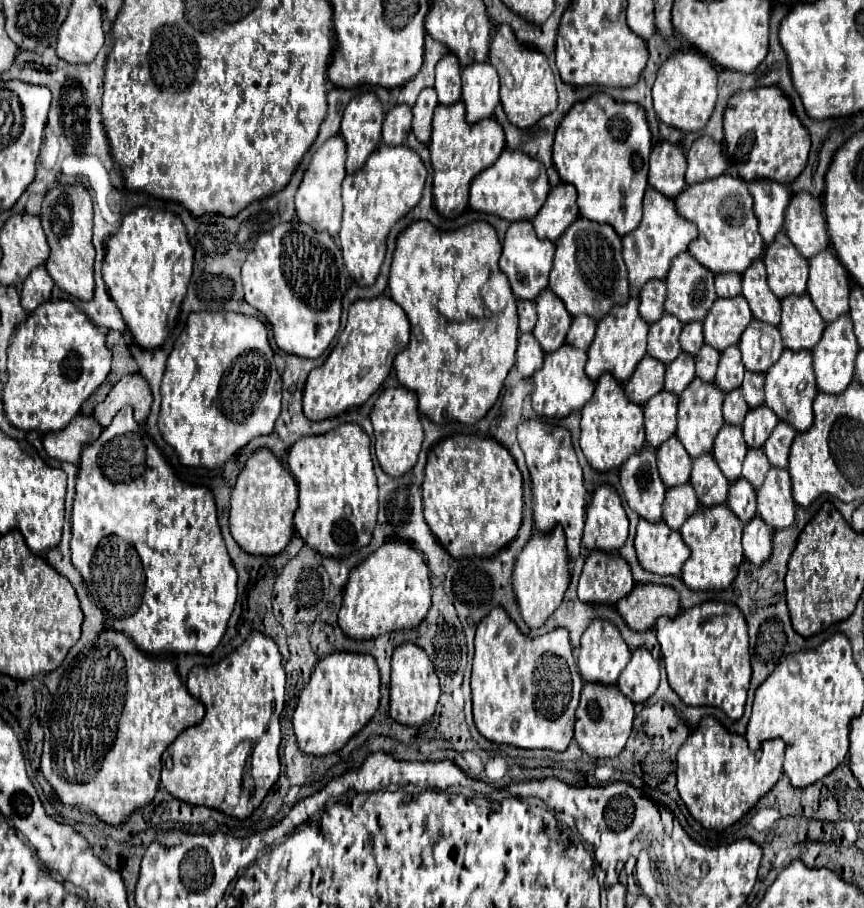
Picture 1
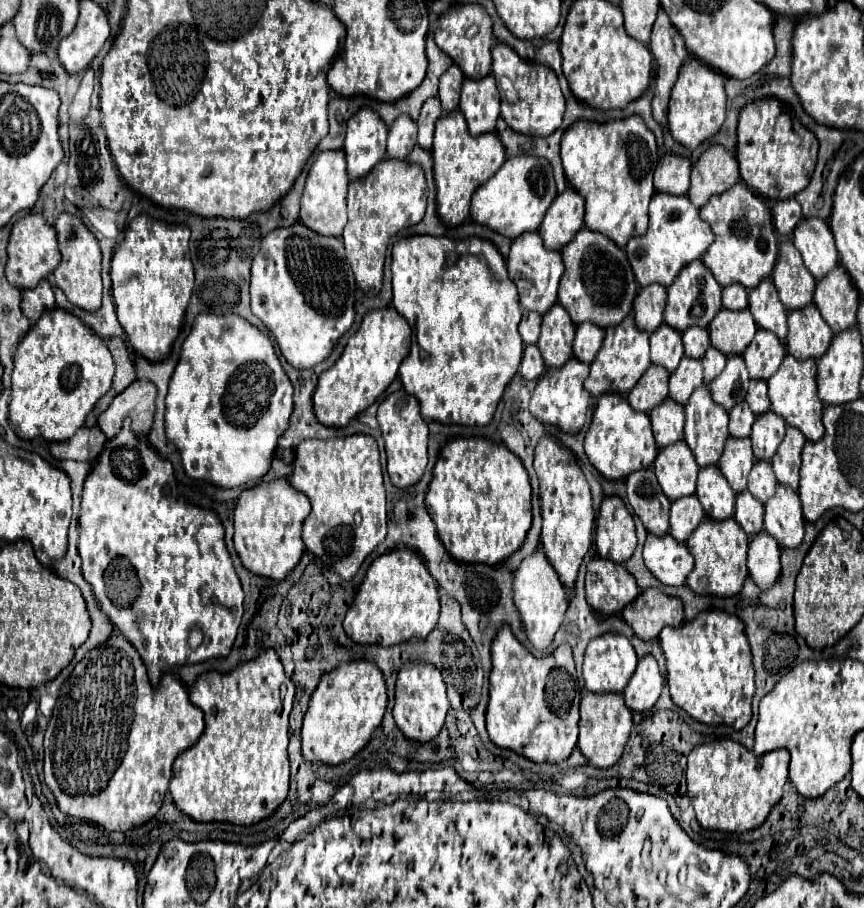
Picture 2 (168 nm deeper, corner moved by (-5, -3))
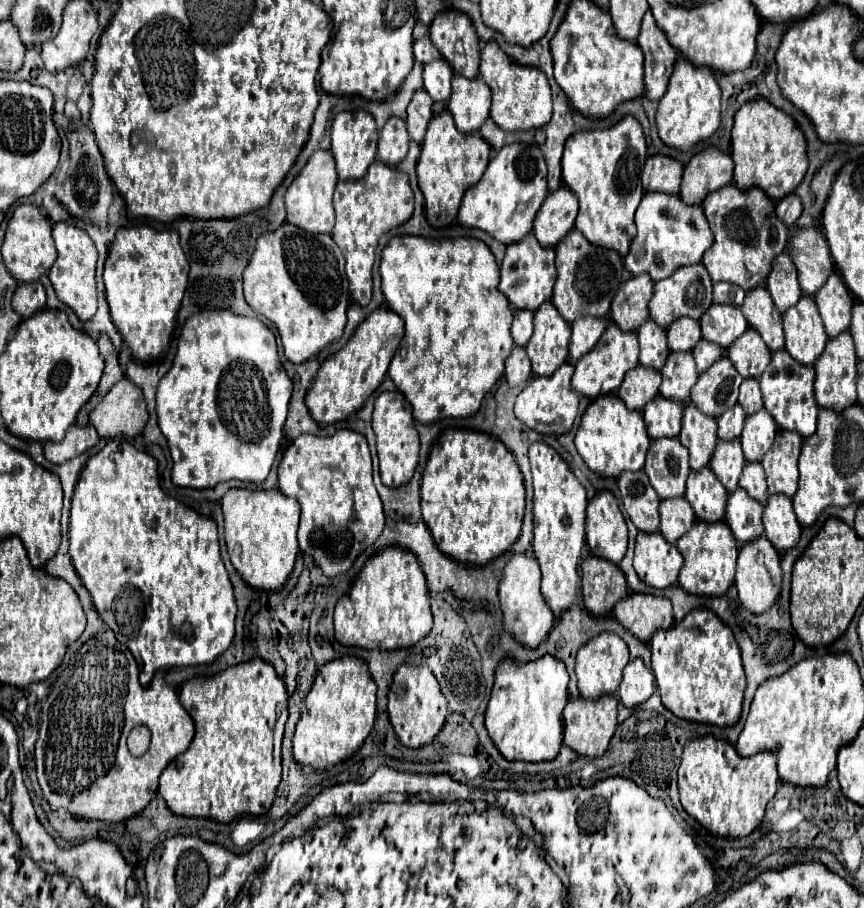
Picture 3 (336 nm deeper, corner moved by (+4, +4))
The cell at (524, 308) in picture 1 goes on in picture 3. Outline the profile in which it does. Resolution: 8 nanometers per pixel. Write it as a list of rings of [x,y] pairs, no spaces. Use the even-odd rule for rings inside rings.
[[[519,309],[513,313],[513,325],[511,325],[511,335],[517,345],[527,345],[527,341],[533,335],[533,311],[529,309]]]

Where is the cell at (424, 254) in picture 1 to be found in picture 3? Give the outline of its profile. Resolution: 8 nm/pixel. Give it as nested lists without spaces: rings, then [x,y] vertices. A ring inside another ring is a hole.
[[[417,235],[393,237],[383,249],[381,259],[383,295],[391,311],[405,321],[403,345],[399,345],[389,365],[389,377],[397,389],[411,401],[413,417],[419,423],[431,423],[445,417],[473,417],[485,393],[505,371],[505,359],[513,349],[509,333],[513,311],[503,293],[497,291],[499,265],[491,249],[479,239],[429,239]]]

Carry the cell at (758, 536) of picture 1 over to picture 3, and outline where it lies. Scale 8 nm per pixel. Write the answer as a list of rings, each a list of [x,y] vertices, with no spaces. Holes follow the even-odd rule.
[[[757,537],[747,541],[739,549],[739,559],[737,559],[737,575],[735,575],[735,587],[739,591],[741,605],[749,609],[751,613],[763,613],[767,611],[775,599],[779,597],[781,589],[781,567],[779,567],[779,551],[765,539]]]

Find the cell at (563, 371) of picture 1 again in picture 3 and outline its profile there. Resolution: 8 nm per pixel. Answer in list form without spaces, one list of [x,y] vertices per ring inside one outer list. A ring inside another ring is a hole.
[[[567,361],[549,377],[533,377],[533,381],[529,381],[529,385],[517,397],[515,415],[537,433],[545,433],[545,435],[567,433],[577,417],[577,405],[579,405],[579,393],[571,389],[573,371],[575,371],[573,363]]]

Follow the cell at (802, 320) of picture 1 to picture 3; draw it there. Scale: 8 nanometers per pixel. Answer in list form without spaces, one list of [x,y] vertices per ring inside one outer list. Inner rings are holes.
[[[803,295],[797,305],[783,313],[783,329],[785,349],[803,365],[813,365],[813,361],[823,353],[829,339],[817,305],[809,295]]]

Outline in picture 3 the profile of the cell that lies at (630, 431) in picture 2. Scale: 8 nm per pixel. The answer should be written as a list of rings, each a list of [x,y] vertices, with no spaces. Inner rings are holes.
[[[599,395],[583,413],[575,435],[575,447],[587,467],[603,477],[619,477],[621,471],[639,471],[645,465],[645,453],[651,437],[645,429],[641,411],[631,411],[617,395]]]

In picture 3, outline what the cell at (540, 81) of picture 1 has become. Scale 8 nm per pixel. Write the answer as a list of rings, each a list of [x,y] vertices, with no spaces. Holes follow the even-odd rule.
[[[487,41],[481,49],[479,77],[493,93],[491,119],[505,131],[539,129],[551,119],[551,87],[545,73],[537,67],[517,65],[511,61],[495,41]]]

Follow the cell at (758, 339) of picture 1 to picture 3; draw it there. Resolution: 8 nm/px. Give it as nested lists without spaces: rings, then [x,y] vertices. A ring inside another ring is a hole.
[[[749,327],[727,351],[729,351],[731,363],[735,365],[739,375],[743,375],[745,379],[761,377],[763,369],[771,359],[769,347],[753,327]]]

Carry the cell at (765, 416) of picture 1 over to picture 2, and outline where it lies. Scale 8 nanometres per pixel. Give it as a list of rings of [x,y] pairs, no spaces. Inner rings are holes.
[[[772,410],[756,416],[756,422],[754,422],[752,434],[750,434],[756,460],[768,462],[774,456],[776,448],[780,446],[784,434],[786,434],[786,422]]]

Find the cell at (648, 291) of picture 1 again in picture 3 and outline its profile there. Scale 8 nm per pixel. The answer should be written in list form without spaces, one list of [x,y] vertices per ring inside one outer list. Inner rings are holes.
[[[647,273],[631,277],[619,287],[615,301],[611,303],[611,319],[623,331],[637,331],[643,321],[649,319],[649,301],[653,297],[653,281]]]

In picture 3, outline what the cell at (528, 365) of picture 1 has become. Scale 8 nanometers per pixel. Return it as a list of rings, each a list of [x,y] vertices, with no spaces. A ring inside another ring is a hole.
[[[515,347],[505,361],[505,377],[509,385],[525,385],[531,379],[531,361],[523,347]]]

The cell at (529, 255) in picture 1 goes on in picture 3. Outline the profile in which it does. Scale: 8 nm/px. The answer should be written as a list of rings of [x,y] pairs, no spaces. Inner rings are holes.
[[[533,233],[523,237],[517,243],[507,245],[503,263],[501,263],[501,281],[499,291],[509,299],[515,309],[531,309],[535,311],[541,303],[551,299],[555,281],[555,249],[541,247]]]

